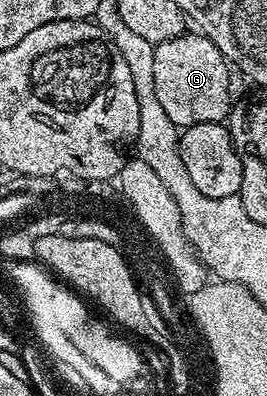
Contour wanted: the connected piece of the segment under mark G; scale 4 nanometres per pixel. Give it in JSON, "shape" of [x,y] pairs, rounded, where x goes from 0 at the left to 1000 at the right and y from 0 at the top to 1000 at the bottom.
{"shape":[[[685,86],[577,114],[577,154],[569,157],[569,197],[584,207],[584,247],[599,247],[599,268],[614,268],[614,288],[644,298],[670,326],[715,323],[738,313],[809,313],[858,295],[869,270],[861,242],[865,164],[846,144],[824,136],[813,116],[753,86]]]}

